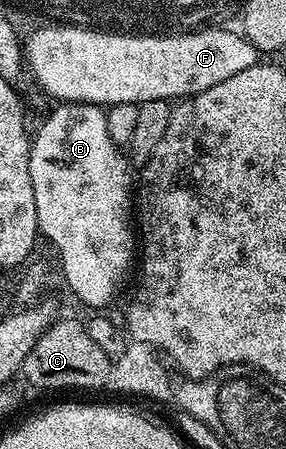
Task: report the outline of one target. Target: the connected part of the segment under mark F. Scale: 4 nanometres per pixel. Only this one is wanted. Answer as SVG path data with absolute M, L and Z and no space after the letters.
M51 30L28 36L23 44L24 63L41 92L43 90L47 95L54 96L54 101L71 104L139 106L152 100L188 98L203 90L211 90L211 86L219 86L219 82L227 82L227 78L240 74L259 60L256 46L242 43L239 34L231 34L228 30L203 30L171 36L169 48L173 52L153 52L153 60L139 60L127 68L121 66L115 74L115 66L79 66L77 58L61 58L61 54L57 54L59 46L55 46L55 42L51 44L51 36Z

